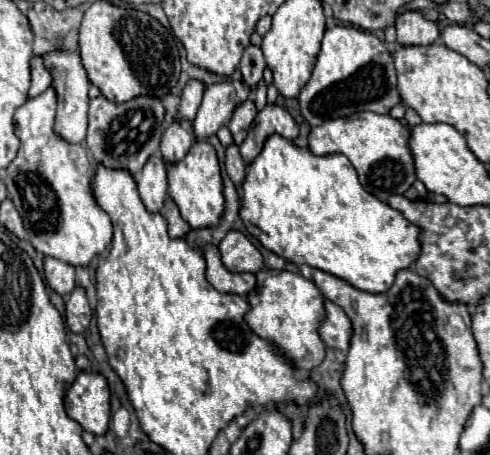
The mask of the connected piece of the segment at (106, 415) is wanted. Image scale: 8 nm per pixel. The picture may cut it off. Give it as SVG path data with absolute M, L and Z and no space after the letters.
M78 372L64 398L66 412L82 430L102 436L110 422L110 390L106 378L96 372Z

